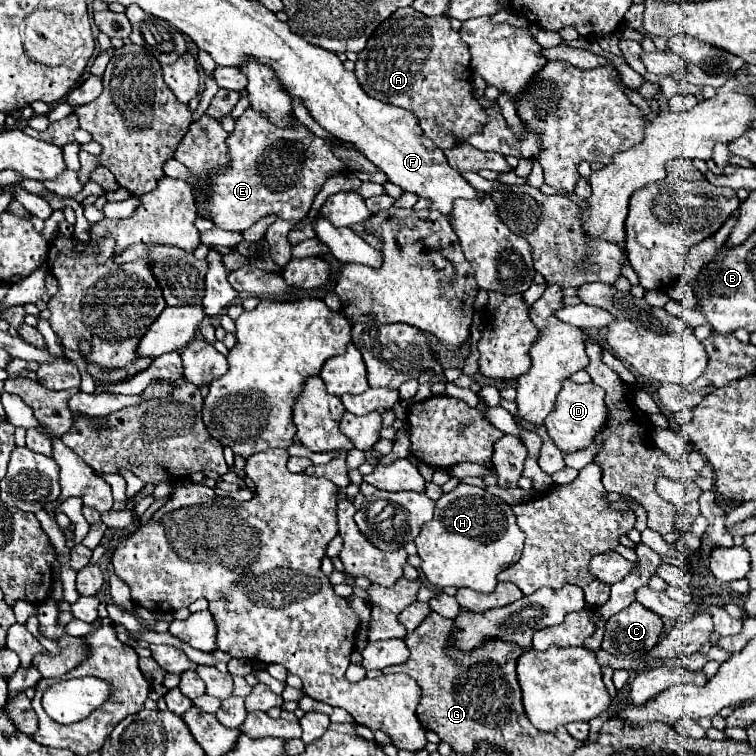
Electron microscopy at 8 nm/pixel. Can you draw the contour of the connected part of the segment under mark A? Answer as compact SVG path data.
M415 8L393 12L357 54L355 76L365 92L381 102L411 110L425 136L439 148L451 148L485 124L485 112L471 90L469 48L447 18L429 18Z

